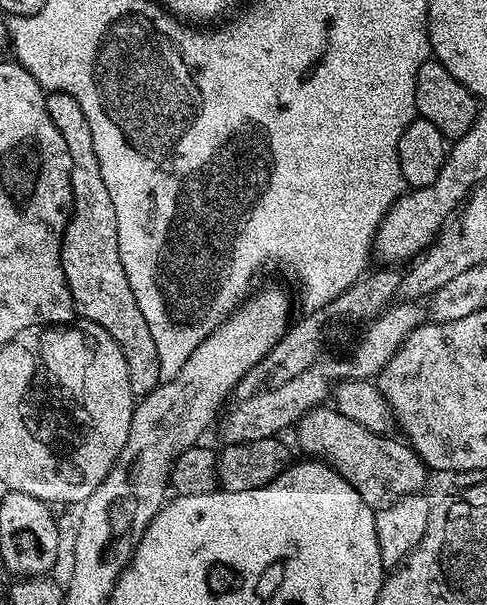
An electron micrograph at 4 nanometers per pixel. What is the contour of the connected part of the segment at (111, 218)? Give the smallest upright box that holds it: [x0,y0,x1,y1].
[46,92,162,398]

